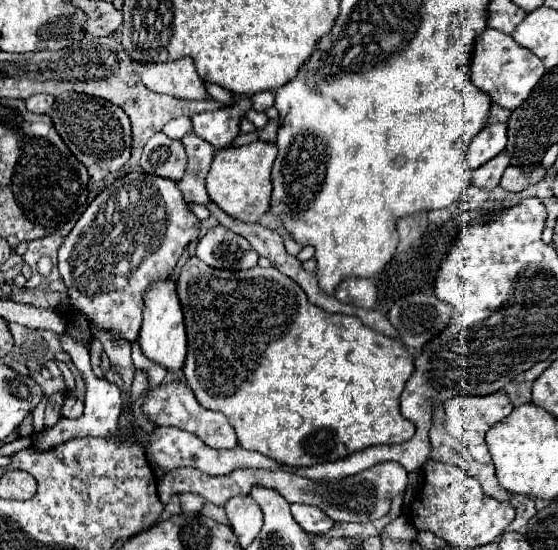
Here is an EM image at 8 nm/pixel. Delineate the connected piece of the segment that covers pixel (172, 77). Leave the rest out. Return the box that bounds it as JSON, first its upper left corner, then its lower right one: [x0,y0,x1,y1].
[136,57,210,101]

